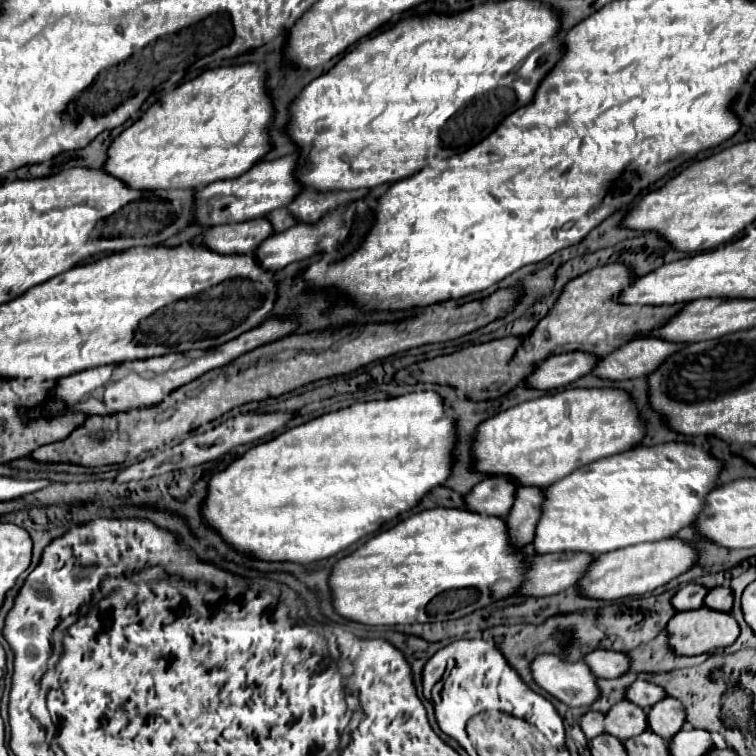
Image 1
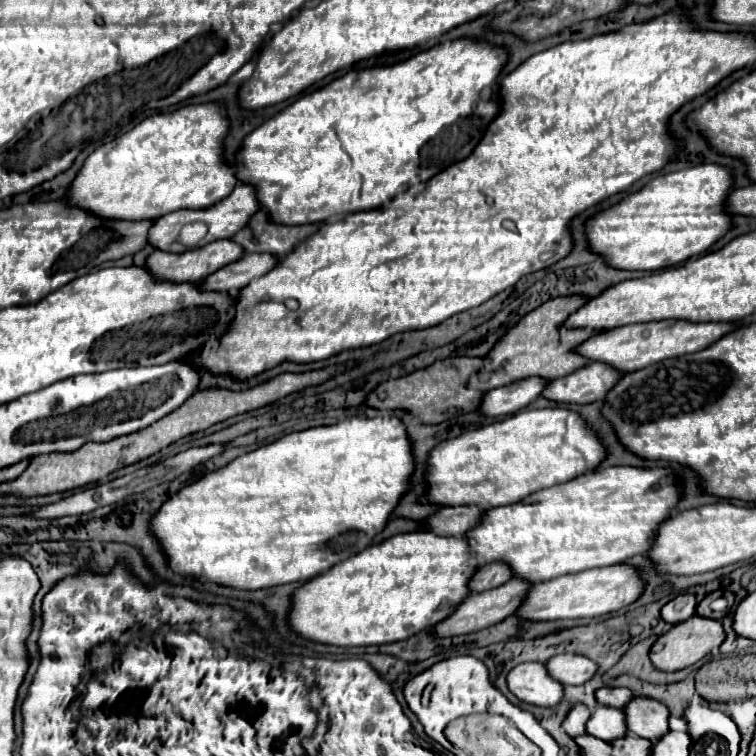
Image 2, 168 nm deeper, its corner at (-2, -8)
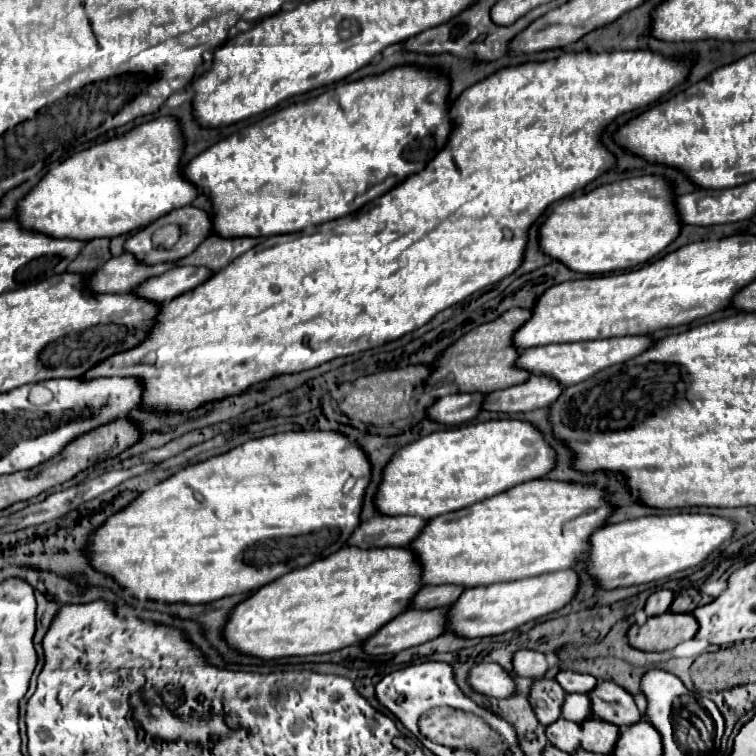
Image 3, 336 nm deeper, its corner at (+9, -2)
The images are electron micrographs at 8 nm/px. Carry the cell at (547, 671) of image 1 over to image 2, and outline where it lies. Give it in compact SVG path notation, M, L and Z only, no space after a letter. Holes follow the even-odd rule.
M539 662L515 666L507 674L507 688L521 702L533 706L555 706L563 698L563 684L553 680Z

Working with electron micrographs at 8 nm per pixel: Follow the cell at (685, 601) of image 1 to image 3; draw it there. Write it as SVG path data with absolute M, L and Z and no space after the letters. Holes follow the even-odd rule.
M658 590L658 592L654 592L654 594L648 598L648 602L646 602L646 606L644 606L644 612L646 612L650 618L652 618L652 616L660 616L660 614L664 614L664 612L670 610L672 602L674 602L674 592L672 592L672 590Z

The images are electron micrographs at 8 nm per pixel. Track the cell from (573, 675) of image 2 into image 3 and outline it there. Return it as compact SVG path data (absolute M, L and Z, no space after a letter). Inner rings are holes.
M518 650L514 654L514 672L518 676L534 676L534 678L542 678L548 672L548 662L546 662L546 654L536 652L536 650Z

